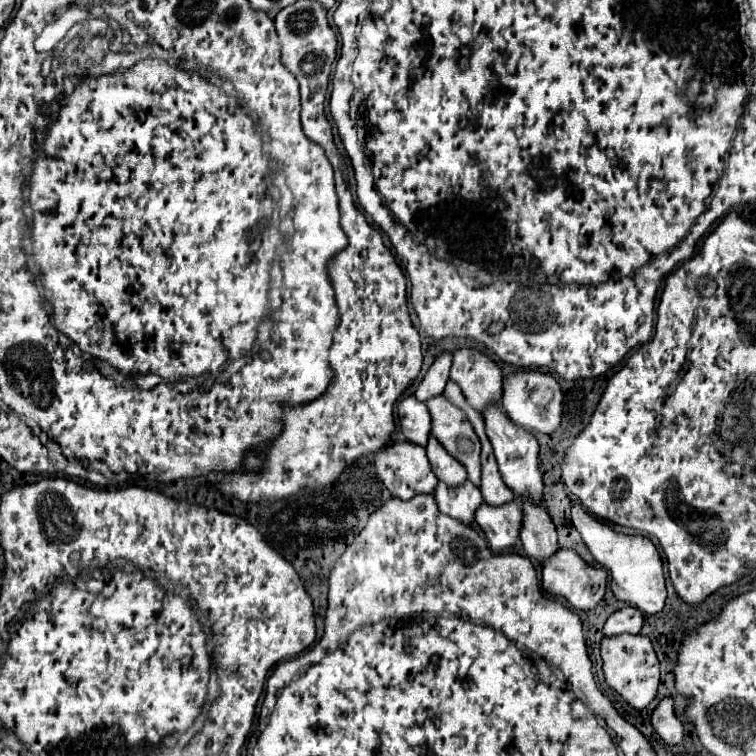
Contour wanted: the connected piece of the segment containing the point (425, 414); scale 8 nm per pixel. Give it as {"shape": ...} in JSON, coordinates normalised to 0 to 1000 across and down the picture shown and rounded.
{"shape":[[[537,524],[526,534],[526,556],[537,582],[563,593],[569,579],[569,545],[563,534],[553,532],[548,524]]]}

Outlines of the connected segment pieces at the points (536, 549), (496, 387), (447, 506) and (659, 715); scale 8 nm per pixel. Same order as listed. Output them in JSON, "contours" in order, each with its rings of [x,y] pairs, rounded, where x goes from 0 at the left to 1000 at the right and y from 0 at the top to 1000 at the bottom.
{"contours":[[[[701,664],[693,667],[693,690],[688,704],[690,722],[701,738],[720,743],[738,730],[738,709],[735,698],[722,677],[722,672],[712,672]]],[[[619,460],[603,463],[595,500],[611,513],[619,534],[635,548],[664,529],[664,492],[643,468]]],[[[616,635],[616,640],[608,640],[603,646],[595,646],[582,638],[574,651],[574,659],[577,659],[577,667],[585,680],[590,680],[601,688],[608,688],[614,693],[627,690],[630,672],[635,672],[635,667],[640,664],[635,646],[622,640],[619,635]]],[[[878,923],[868,939],[862,942],[862,960],[868,966],[868,971],[886,987],[894,987],[902,981],[905,974],[905,963],[899,950],[894,950],[892,944],[892,929],[889,923]]]]}

